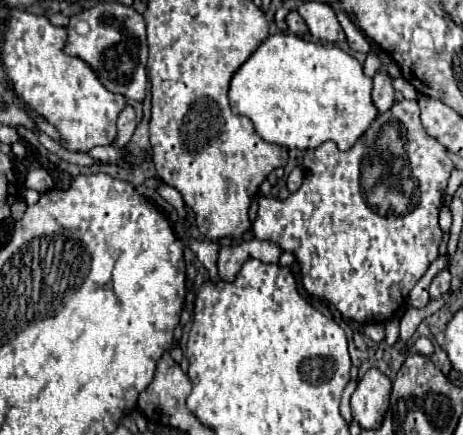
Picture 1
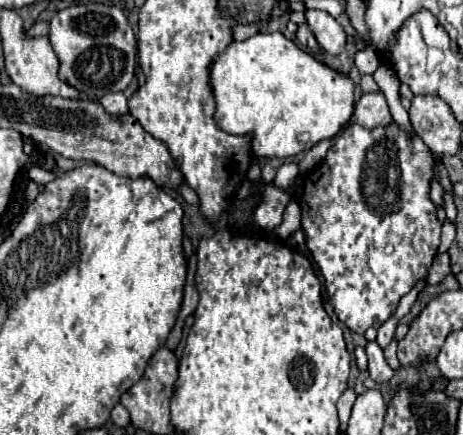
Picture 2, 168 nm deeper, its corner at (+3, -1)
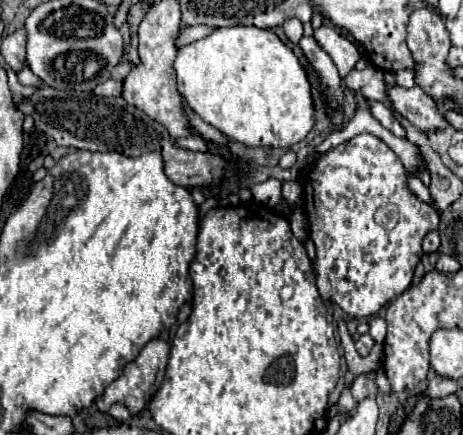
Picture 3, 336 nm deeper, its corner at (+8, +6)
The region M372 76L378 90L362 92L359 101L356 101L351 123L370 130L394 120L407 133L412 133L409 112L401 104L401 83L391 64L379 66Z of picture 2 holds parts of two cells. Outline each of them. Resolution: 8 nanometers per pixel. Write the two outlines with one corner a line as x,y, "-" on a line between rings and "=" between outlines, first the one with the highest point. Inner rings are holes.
391,64
379,66
377,71
372,74
375,82
377,82
378,90
383,93
386,98
392,120
398,123
399,127
412,133
412,126
410,126
410,118
408,110
404,109
401,104
400,96
400,80
397,77
=
380,90
362,92
356,101
351,123
357,123
367,130
374,127
388,125
392,121
390,108

